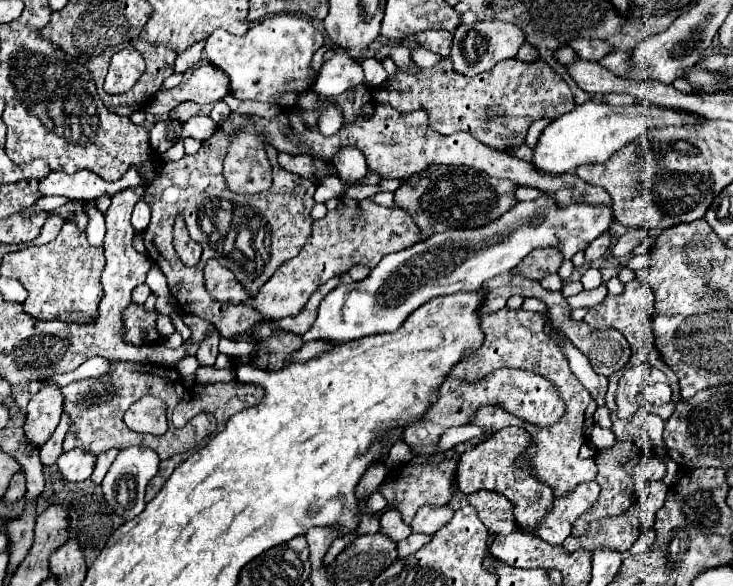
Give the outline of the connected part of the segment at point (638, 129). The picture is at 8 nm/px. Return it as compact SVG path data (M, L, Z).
M585 102L575 106L573 112L553 120L543 134L539 136L537 146L533 148L531 164L535 170L543 174L567 174L573 172L581 164L597 164L605 162L613 156L613 152L621 150L625 144L639 138L649 126L683 126L683 124L697 124L697 116L689 112L677 110L663 110L663 108L641 108L639 104L631 106L609 106L601 102Z

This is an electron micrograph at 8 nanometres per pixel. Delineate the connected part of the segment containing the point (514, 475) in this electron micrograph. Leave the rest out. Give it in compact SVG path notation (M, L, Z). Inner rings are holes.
M503 428L497 434L489 436L483 444L461 454L457 466L457 488L463 494L471 494L477 490L499 492L513 504L515 522L519 526L539 524L547 514L549 504L553 504L553 494L549 492L549 488L537 484L533 476L529 476L529 472L521 472L521 468L517 468L517 456L521 456L531 442L533 438L527 436L527 432L521 428Z

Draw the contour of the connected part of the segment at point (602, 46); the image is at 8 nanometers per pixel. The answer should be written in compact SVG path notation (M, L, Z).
M577 38L577 40L571 40L569 46L577 52L579 58L583 60L593 60L597 62L601 56L609 54L611 46L607 42L601 42L601 40L587 40L587 38Z

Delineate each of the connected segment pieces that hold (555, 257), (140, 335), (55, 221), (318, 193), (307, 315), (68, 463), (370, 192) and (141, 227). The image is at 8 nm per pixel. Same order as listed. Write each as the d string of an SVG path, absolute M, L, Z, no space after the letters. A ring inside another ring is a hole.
M543 248L543 250L533 250L517 268L521 276L527 276L531 280L543 280L547 274L557 274L559 266L563 262L563 256L555 248Z
M131 304L125 312L123 312L123 336L125 342L133 344L133 346L143 346L143 344L159 344L163 342L161 334L157 332L157 312L147 312L143 306Z
M51 214L49 216L49 220L45 222L41 230L41 234L33 240L33 242L29 242L29 244L37 244L37 246L41 246L41 244L47 244L47 242L51 242L57 234L59 234L59 230L61 230L61 226L63 226L63 222L61 222L61 218L57 216L57 214Z
M325 178L323 184L319 184L315 190L315 202L327 202L331 198L339 198L343 190L345 186L341 184L339 178Z
M333 278L331 282L323 284L323 286L309 298L307 308L303 308L301 314L297 314L295 318L277 320L277 324L279 324L283 330L287 330L287 332L297 332L297 334L303 336L303 334L313 326L313 322L315 322L315 318L317 318L317 308L319 308L319 304L321 304L321 300L323 300L331 290L335 290L339 284L341 284L341 278Z
M69 450L69 452L59 456L57 466L59 466L59 472L63 474L63 478L67 482L81 482L93 474L95 462L97 462L97 458L91 452Z
M359 184L359 186L349 186L345 190L345 196L347 198L355 198L355 200L365 200L365 198L371 198L375 194L379 194L381 188L379 186L365 186L365 184Z
M140 199L135 205L131 216L131 224L135 231L144 231L147 224L149 224L149 218L151 218L149 205L143 199Z

